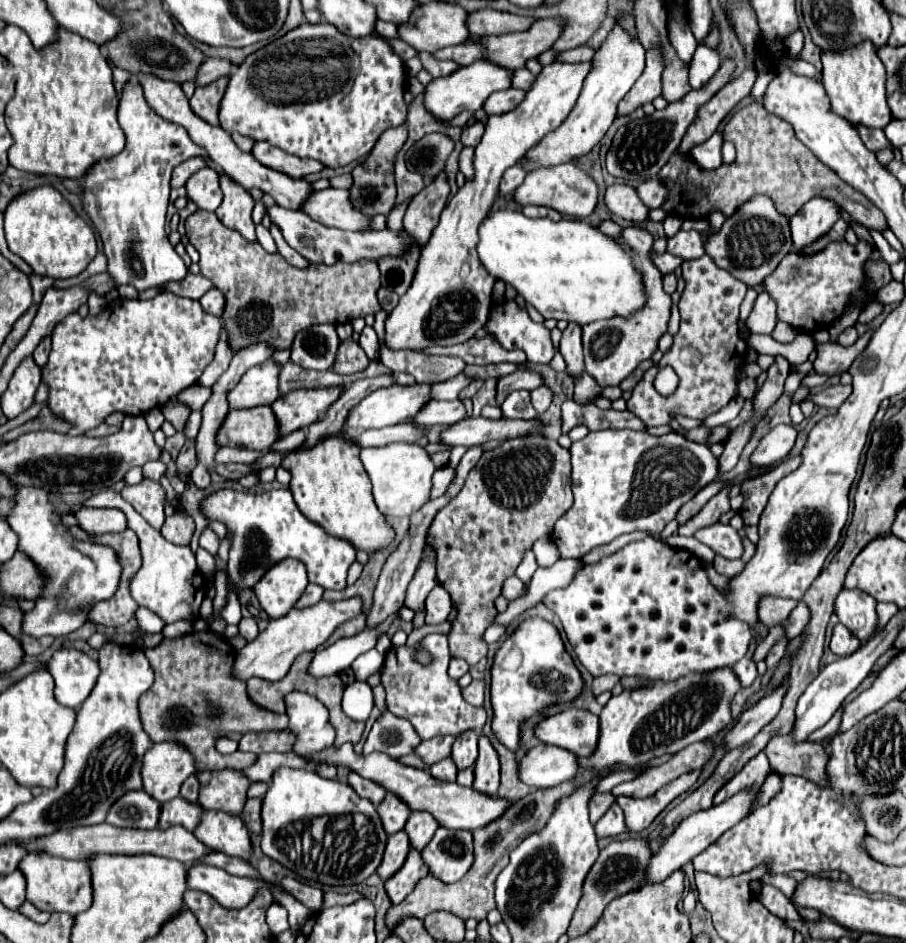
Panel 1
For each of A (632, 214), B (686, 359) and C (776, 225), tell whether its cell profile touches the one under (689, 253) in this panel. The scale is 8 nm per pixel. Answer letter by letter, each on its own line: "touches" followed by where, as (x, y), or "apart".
A: apart
B: touches (696, 258)
C: touches (703, 244)

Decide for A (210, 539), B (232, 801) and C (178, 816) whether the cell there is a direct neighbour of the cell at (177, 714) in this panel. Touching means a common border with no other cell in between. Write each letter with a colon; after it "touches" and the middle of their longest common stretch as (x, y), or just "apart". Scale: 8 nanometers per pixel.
A: apart
B: touches (220, 769)
C: apart

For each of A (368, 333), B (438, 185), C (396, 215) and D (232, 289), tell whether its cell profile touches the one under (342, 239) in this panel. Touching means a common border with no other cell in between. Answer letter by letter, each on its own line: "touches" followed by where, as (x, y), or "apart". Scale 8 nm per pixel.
A: apart
B: touches (410, 235)
C: touches (395, 231)
D: touches (344, 262)

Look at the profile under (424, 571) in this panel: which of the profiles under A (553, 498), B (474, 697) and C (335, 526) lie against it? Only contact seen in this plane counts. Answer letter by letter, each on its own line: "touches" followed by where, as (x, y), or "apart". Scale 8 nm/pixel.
A: touches (436, 562)
B: apart
C: apart

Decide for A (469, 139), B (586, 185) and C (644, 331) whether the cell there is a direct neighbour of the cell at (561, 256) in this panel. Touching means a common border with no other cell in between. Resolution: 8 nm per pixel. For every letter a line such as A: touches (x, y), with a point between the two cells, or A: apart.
A: apart
B: touches (578, 218)
C: touches (640, 281)

